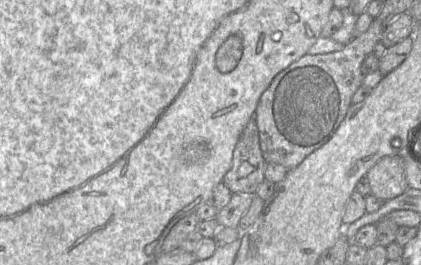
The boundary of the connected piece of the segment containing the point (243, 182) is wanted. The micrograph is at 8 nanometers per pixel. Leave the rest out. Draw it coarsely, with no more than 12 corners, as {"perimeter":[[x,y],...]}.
{"perimeter":[[247,123],[222,183],[254,195],[265,180],[258,128]]}

